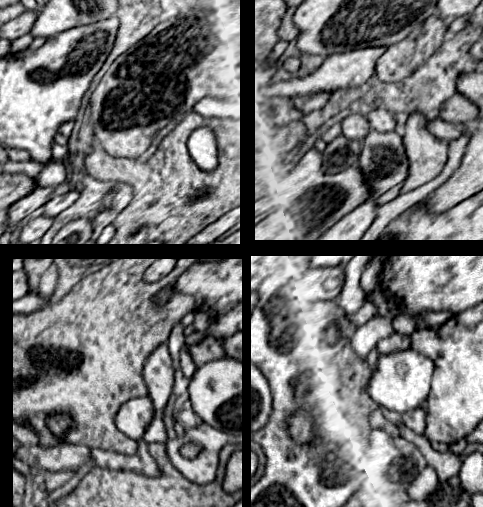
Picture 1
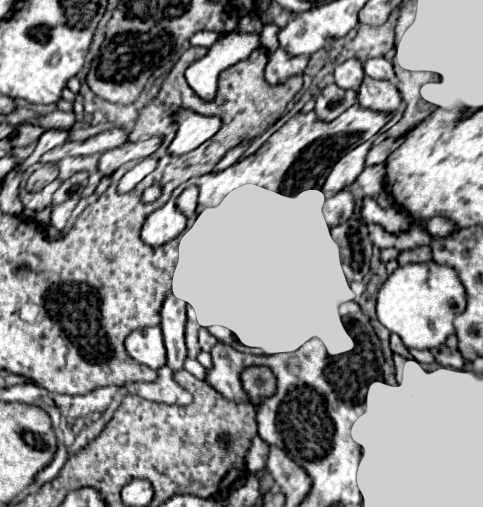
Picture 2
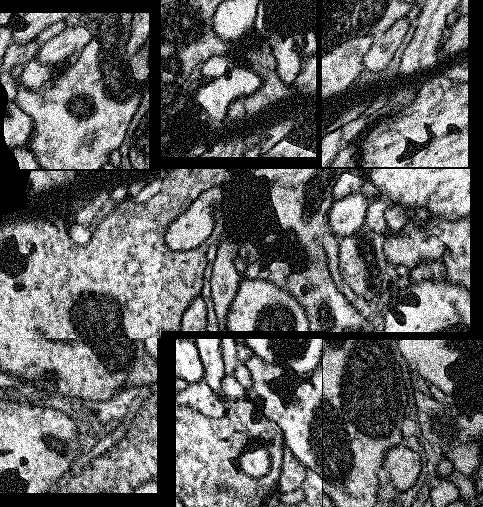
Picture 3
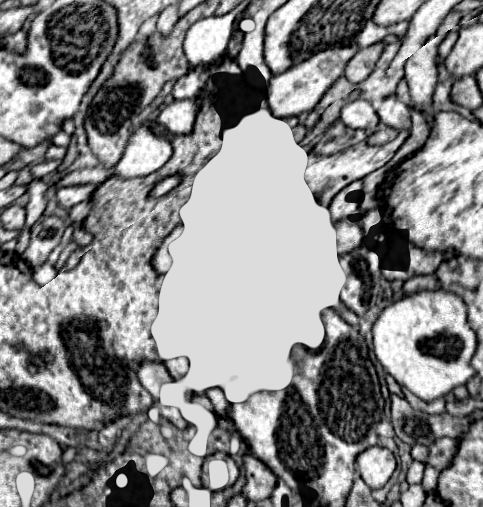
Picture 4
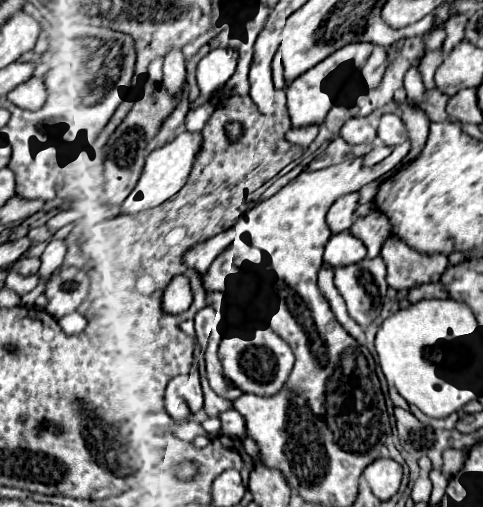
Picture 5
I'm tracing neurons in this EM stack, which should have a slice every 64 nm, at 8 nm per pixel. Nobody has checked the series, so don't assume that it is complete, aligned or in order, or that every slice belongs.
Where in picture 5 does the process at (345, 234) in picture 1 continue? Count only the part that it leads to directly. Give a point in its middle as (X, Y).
(341, 217)

